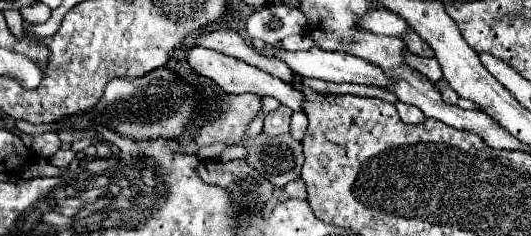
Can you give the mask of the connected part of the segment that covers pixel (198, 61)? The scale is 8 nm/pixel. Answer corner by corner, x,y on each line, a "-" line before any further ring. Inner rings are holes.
193,46
185,52
185,60
187,64
197,72
197,74
203,74
207,78
211,78
213,82
217,82
225,92
233,92
233,94
239,94
239,92
253,92
253,94
259,94
259,96
275,96
281,104
289,106
291,110
301,110
303,106
303,94
299,94
293,86
285,84
283,80
255,68
255,66
249,66
237,58
231,58
231,56
225,56
217,50
209,50
209,48
199,48
199,46

